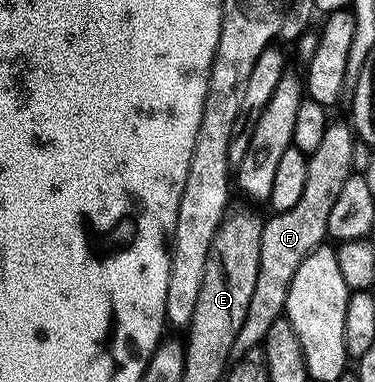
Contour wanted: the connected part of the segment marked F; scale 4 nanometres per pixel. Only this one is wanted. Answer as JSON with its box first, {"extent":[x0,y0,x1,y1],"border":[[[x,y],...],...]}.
{"extent":[243,150,353,338],"border":[[[323,150],[308,158],[307,185],[304,186],[299,205],[288,212],[275,213],[273,219],[265,223],[264,234],[261,236],[260,275],[245,320],[243,337],[265,338],[275,322],[285,315],[291,282],[295,280],[300,266],[329,237],[328,219],[332,216],[332,209],[340,198],[345,182],[353,175],[353,155],[348,150],[330,151]]]}

